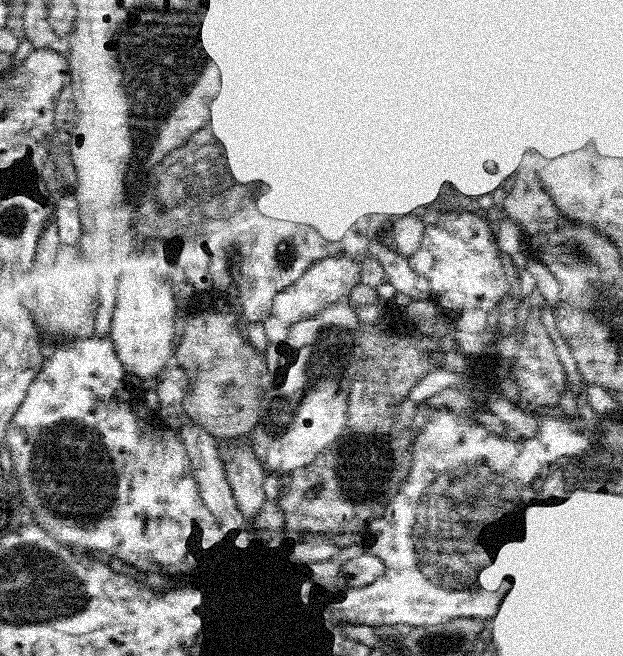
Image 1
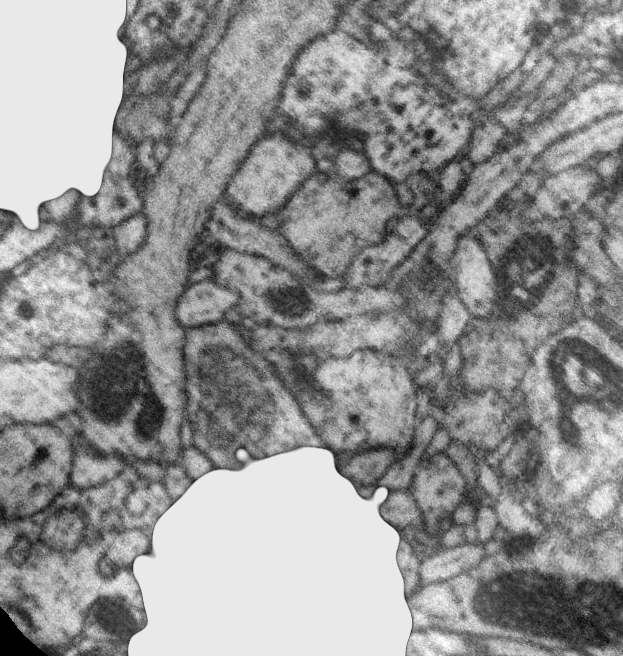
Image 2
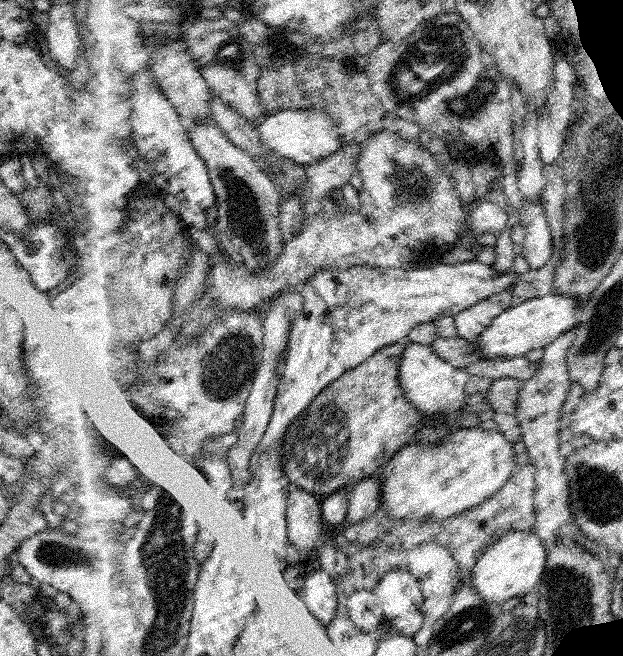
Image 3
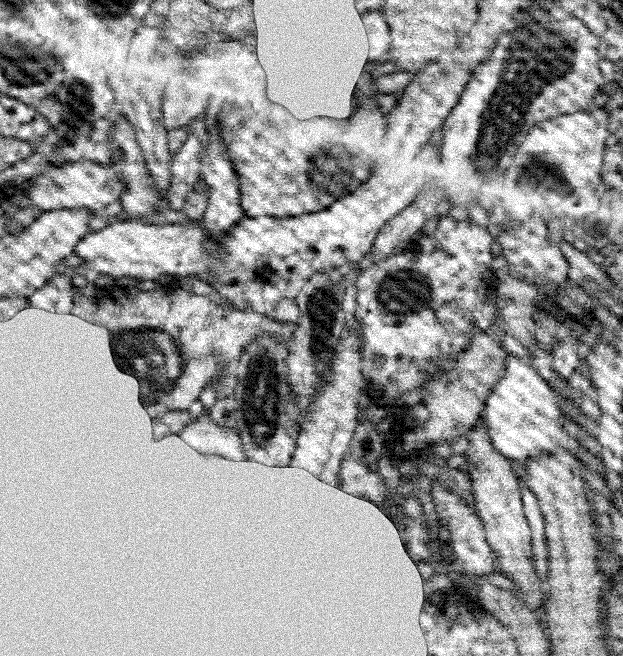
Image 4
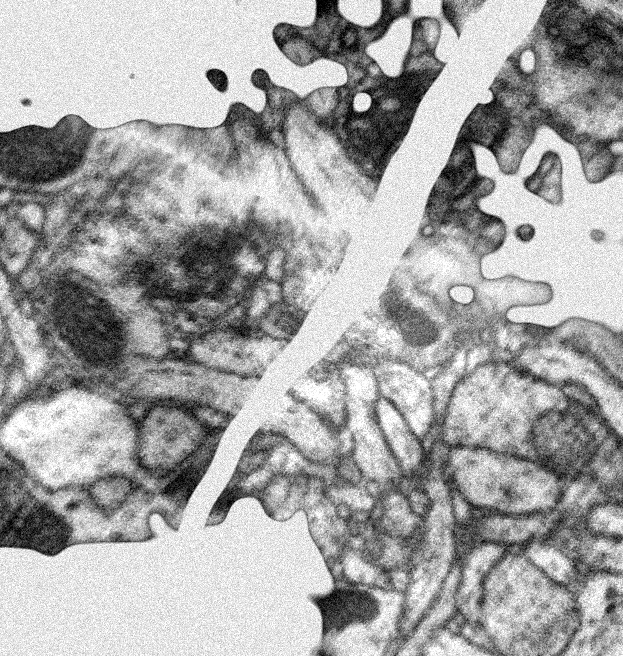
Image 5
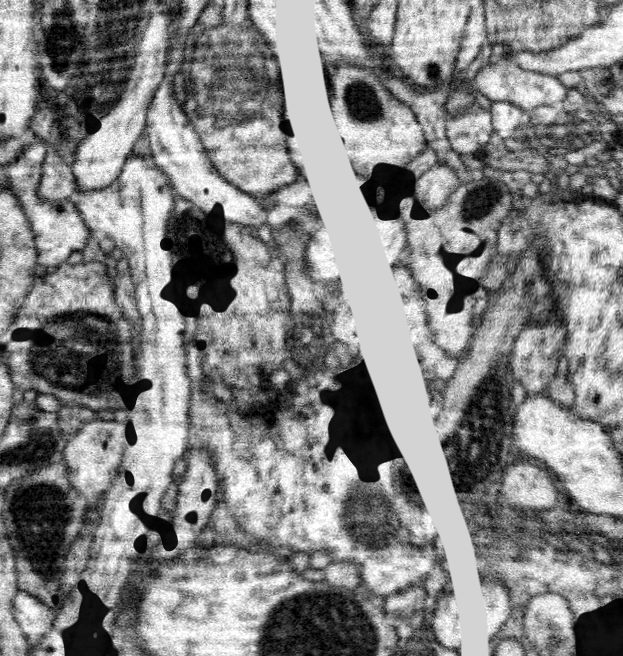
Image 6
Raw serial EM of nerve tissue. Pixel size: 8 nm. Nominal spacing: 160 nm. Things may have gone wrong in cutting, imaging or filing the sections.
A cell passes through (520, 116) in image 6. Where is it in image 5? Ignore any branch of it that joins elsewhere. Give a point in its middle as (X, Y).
(355, 568)

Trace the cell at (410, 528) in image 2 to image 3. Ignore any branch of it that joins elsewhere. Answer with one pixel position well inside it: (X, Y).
(470, 323)

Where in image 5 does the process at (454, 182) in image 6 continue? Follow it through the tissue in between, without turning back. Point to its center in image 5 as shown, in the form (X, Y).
(374, 459)

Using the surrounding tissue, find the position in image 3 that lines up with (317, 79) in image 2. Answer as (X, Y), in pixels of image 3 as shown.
(34, 259)

